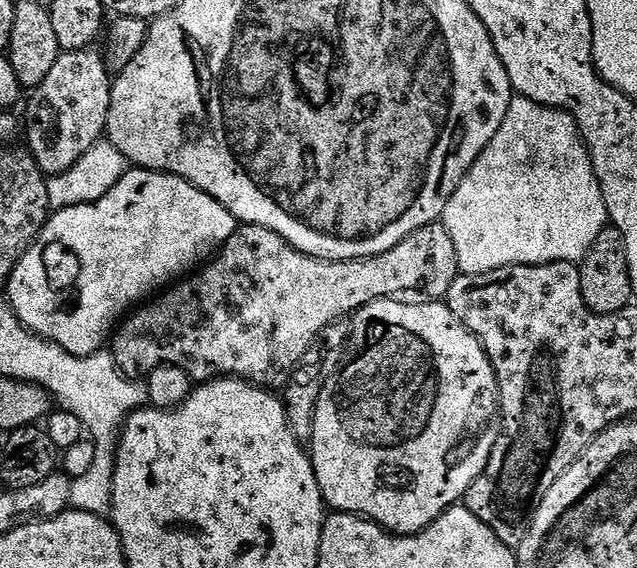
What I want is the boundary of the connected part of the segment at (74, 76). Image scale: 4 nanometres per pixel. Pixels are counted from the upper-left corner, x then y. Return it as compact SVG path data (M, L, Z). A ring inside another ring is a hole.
M95 48L85 50L68 50L60 53L59 58L49 71L49 76L33 90L27 102L27 122L25 118L26 149L35 159L44 175L54 176L73 168L85 152L88 152L104 137L111 103L113 74L107 69L104 55Z

